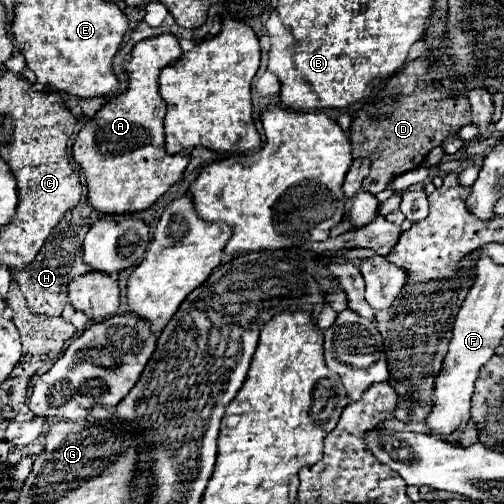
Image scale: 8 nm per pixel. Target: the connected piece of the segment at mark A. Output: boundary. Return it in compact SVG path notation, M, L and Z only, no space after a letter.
M159 34L147 40L141 40L133 48L133 58L125 64L129 72L129 86L127 92L115 96L109 104L105 104L77 134L73 144L73 160L79 164L81 174L87 182L87 204L93 206L101 214L137 214L147 210L161 198L183 174L189 156L177 154L171 156L165 152L165 132L163 132L163 118L165 118L165 100L159 94L159 72L175 64L183 56L179 40L173 34Z

